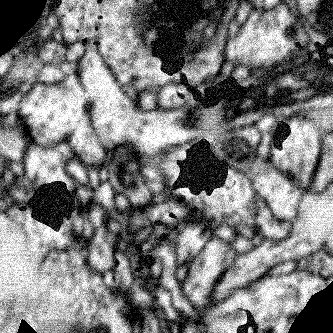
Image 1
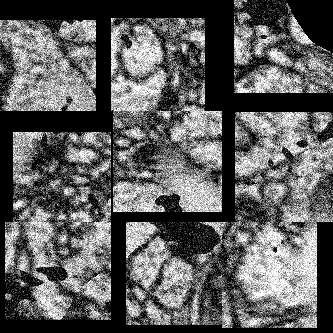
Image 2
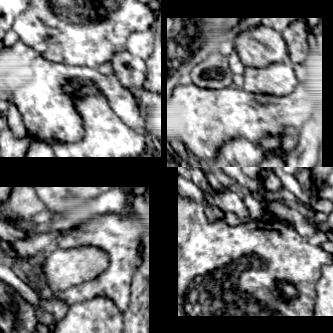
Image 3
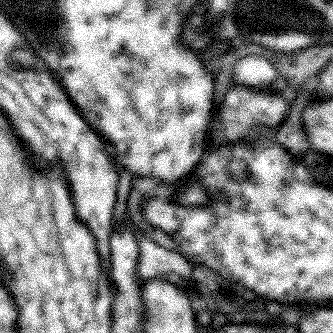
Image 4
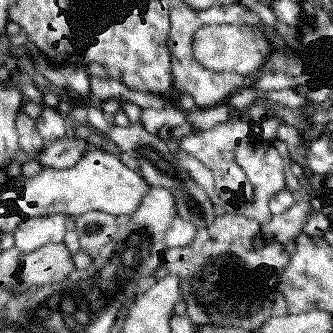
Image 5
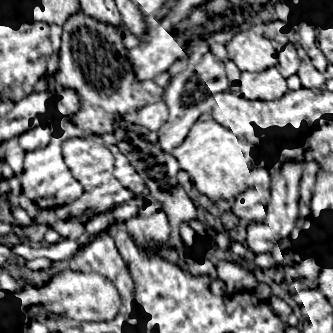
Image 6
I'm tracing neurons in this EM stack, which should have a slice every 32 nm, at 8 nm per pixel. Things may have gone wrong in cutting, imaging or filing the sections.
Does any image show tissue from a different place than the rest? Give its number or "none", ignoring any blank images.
4

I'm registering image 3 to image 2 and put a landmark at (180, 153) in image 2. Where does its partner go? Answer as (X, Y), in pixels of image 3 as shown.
(145, 121)

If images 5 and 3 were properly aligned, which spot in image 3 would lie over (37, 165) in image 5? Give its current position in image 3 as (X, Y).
(268, 143)

